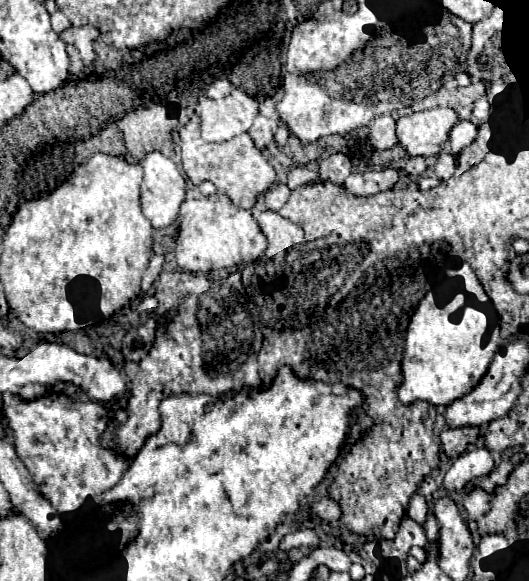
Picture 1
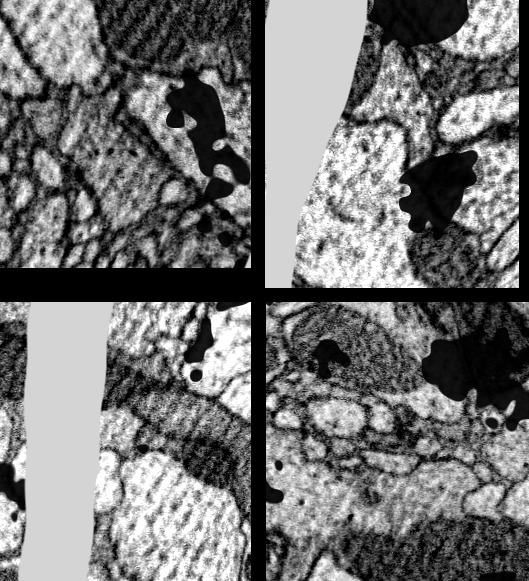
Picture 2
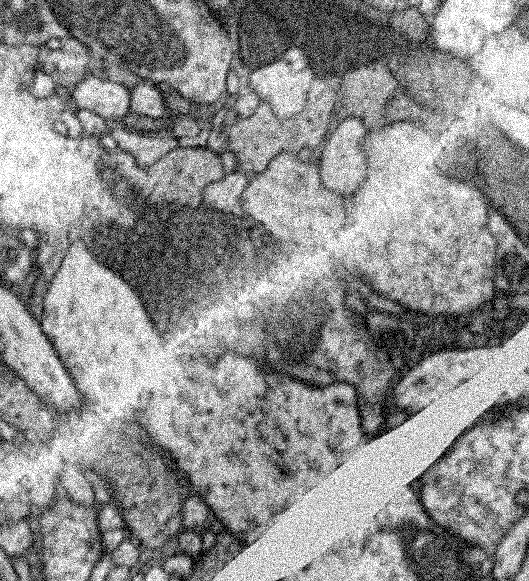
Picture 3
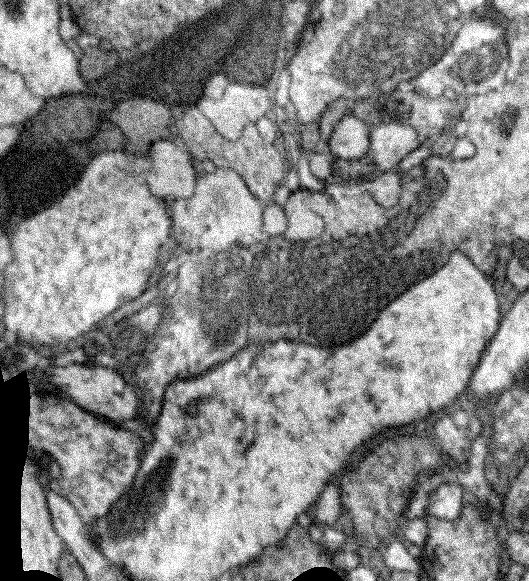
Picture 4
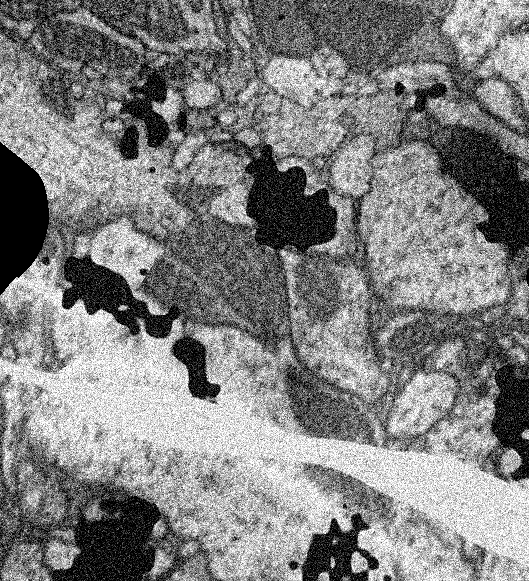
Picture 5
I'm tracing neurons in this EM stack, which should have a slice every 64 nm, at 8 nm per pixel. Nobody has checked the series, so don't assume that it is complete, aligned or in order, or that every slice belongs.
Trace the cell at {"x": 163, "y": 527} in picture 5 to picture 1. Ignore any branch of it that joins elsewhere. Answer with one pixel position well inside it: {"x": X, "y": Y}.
{"x": 328, "y": 510}

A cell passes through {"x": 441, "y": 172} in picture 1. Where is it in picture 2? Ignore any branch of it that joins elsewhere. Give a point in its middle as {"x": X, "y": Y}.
{"x": 315, "y": 451}

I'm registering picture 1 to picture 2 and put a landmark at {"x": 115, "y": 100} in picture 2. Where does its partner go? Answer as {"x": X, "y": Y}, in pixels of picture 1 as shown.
{"x": 384, "y": 412}

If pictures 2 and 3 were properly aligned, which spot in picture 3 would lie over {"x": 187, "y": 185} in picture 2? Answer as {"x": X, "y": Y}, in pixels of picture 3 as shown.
{"x": 211, "y": 507}

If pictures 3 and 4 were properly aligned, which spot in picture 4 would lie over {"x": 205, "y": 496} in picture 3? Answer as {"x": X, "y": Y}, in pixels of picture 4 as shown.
{"x": 311, "y": 490}

